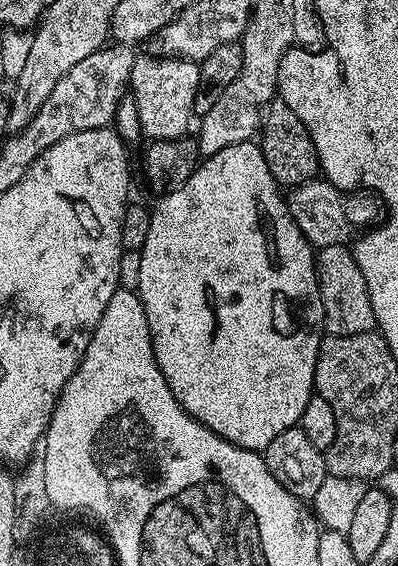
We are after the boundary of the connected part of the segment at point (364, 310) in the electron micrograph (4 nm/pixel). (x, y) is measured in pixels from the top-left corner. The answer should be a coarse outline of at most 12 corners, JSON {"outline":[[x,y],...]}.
{"outline":[[347,245],[318,248],[323,325],[376,330],[369,285]]}

